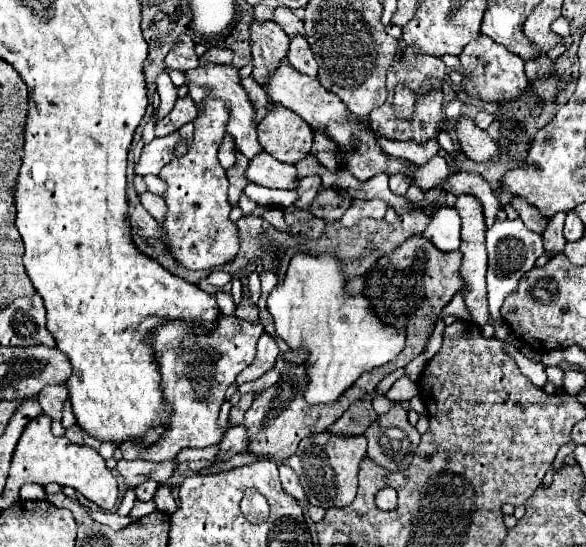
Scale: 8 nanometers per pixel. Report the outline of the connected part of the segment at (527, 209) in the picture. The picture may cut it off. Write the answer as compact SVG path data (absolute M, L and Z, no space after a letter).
M513 196L511 206L519 212L519 218L525 222L527 228L531 228L533 232L539 232L539 234L545 230L547 220L539 214L539 210L533 204L527 204L527 200L523 200L521 196Z

